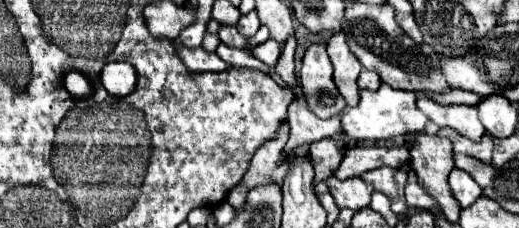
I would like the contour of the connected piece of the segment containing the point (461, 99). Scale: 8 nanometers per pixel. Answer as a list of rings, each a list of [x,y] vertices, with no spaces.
[[[452,89],[452,93],[442,93],[440,97],[436,97],[434,93],[428,93],[426,97],[432,101],[436,99],[442,105],[476,105],[482,99],[480,95],[474,95],[474,93],[462,91],[462,89]]]

